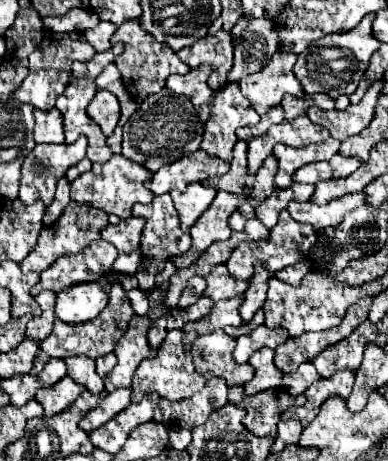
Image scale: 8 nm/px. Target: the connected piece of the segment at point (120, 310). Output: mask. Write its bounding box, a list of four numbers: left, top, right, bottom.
[31,283,135,375]

